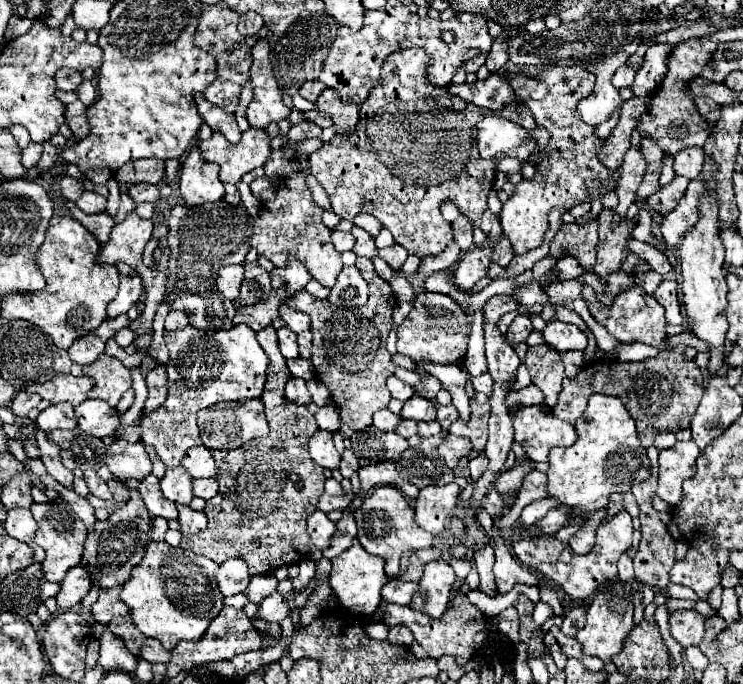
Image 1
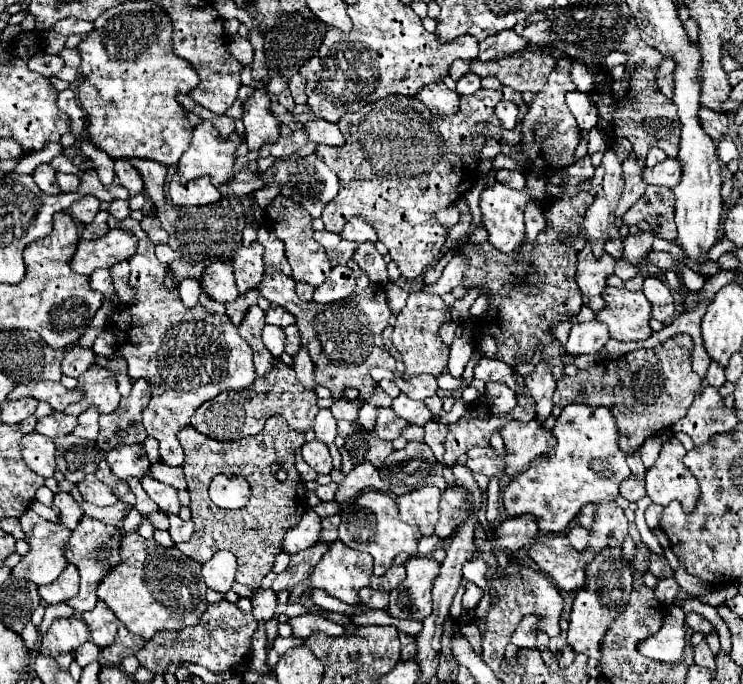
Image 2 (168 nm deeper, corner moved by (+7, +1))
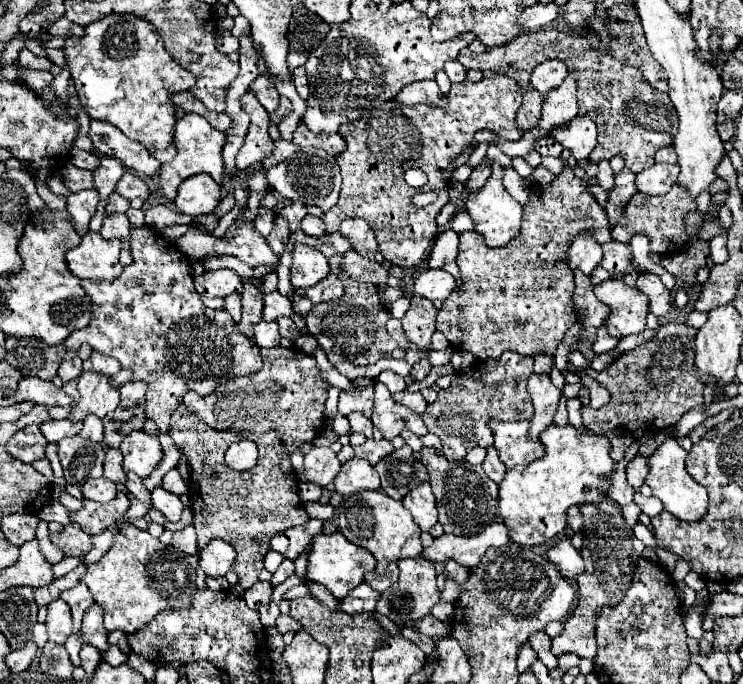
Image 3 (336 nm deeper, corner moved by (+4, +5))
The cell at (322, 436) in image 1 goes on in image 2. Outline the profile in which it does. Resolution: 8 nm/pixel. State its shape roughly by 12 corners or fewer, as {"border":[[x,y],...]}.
{"border":[[318,439],[302,447],[302,459],[316,473],[332,471],[328,447]]}

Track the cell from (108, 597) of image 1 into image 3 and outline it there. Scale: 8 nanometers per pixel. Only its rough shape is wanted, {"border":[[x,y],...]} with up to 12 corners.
{"border":[[95,603],[87,609],[79,639],[105,653],[107,631],[103,609]]}

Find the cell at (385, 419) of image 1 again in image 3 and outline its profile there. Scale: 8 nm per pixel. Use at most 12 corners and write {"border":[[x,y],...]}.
{"border":[[351,413],[347,419],[351,431],[373,439],[373,423],[361,413]]}

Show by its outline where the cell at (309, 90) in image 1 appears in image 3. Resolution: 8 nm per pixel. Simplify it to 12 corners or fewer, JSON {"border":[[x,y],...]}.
{"border":[[303,67],[293,71],[297,93],[307,99],[307,75]]}

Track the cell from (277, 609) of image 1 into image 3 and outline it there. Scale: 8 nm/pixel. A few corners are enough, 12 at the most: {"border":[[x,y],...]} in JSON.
{"border":[[257,581],[245,591],[249,607],[259,609],[269,603],[271,583]]}

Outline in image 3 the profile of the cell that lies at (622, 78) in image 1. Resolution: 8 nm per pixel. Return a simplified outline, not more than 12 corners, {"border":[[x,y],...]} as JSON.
{"border":[[573,75],[543,97],[541,129],[527,135],[539,139],[553,125],[577,115]]}

